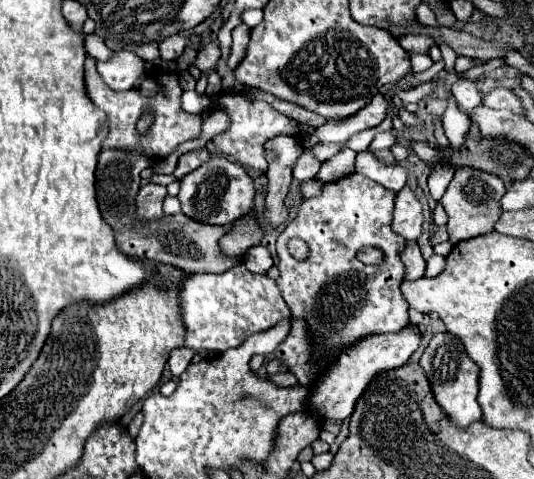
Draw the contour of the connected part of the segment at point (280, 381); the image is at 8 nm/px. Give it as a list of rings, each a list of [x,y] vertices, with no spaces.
[[[289,371],[268,376],[267,378],[280,387],[291,387],[298,384],[296,377]]]

